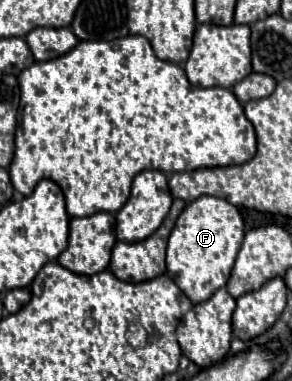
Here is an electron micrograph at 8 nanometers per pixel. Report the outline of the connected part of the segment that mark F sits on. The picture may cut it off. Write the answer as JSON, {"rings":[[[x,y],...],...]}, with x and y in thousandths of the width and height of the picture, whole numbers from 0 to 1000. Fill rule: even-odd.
{"rings":[[[685,514],[623,551],[575,625],[568,661],[575,724],[664,798],[699,793],[747,756],[774,751],[829,625],[836,625],[836,577],[815,546],[740,514]]]}

